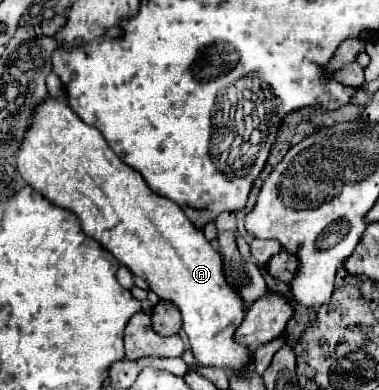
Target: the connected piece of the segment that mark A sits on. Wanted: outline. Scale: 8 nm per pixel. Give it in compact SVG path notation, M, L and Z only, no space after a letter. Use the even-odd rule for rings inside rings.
M65 97L47 99L43 105L39 105L39 111L35 111L31 129L27 129L27 141L23 141L23 149L17 157L17 171L53 205L77 215L83 233L99 241L111 255L115 255L119 263L127 265L133 275L143 277L149 289L159 295L159 299L169 299L179 307L183 315L183 331L187 333L191 351L201 365L223 367L227 371L249 367L249 349L233 341L233 333L243 321L245 305L227 285L223 277L223 261L217 249L203 237L199 229L195 229L177 203L153 193L141 173L125 165L111 151L103 135L95 127L85 125L69 109Z

